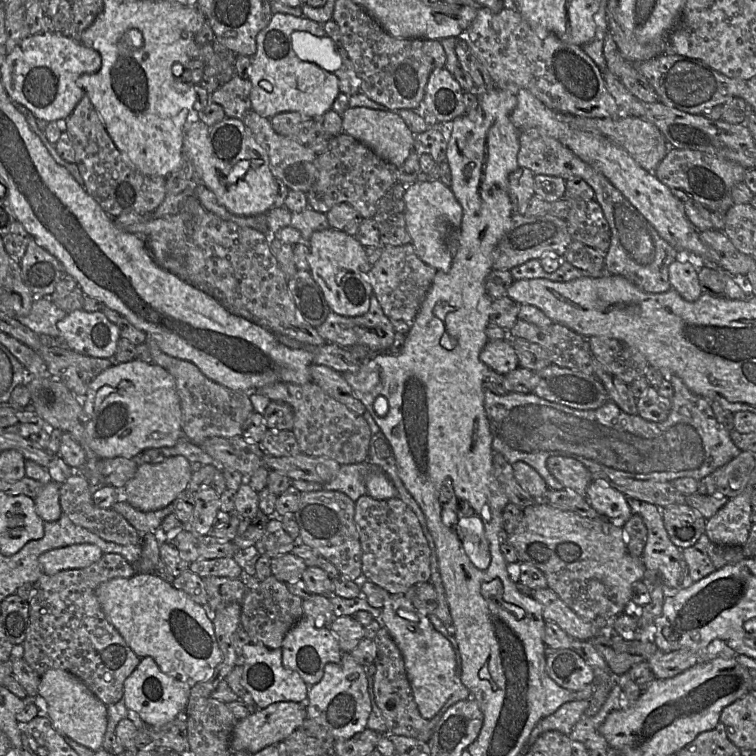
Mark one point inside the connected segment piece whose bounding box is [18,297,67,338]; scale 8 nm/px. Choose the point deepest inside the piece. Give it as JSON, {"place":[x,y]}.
{"place":[44,314]}

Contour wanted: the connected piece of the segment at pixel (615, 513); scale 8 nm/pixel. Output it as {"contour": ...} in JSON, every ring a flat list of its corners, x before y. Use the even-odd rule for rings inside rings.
{"contour":[[593,480,586,489,589,504,604,518,623,526,634,515,627,497,603,480]]}

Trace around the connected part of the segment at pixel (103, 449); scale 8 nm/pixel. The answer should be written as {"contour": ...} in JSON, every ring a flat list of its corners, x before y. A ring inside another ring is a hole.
{"contour":[[137,358,113,363,91,381,85,397,77,396,88,417,88,444,98,457,136,459,147,449,172,447,182,436,182,411,174,377,155,363]]}

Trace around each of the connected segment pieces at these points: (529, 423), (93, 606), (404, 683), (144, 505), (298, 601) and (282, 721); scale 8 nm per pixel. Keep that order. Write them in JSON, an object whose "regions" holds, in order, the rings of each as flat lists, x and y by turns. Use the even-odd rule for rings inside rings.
{"regions":[[[667,375,665,380,671,383,674,394,671,411,662,422,651,422,638,414,627,414,610,401,595,410,577,410,547,401,533,393,497,395,485,389,484,407,492,434,492,449,501,453,511,465,519,461,528,464,545,480,549,489,554,490,564,489,564,486,547,468,546,462,551,456,574,458,591,473,606,473,610,477,657,482,691,477,700,481,738,456,741,450,732,441,730,432,717,421,708,400,691,392,677,375]],[[104,553,100,560,88,567,62,570,54,575,43,574,33,583,29,604,29,626,23,642,23,659,38,674,50,669,62,669,80,679,105,705,123,698,124,682,136,669,141,658,127,645,123,637,107,620,96,595,98,586,110,579,129,578,136,573,134,565,117,553]],[[386,627,377,632,375,642,377,656,375,658,376,672,374,674,374,695,388,727,388,732,394,735,412,737,420,741,430,742,433,734,431,723,423,718,415,702,411,684,407,677,402,654]],[[182,455,168,457,157,464,139,463,134,477,125,486,127,501,145,512,162,509,187,491,191,475,191,463]],[[273,575,260,582,255,590,248,591,241,603,241,628,251,638,252,644,263,644,269,648,280,648,287,632,304,617,303,599,292,594,286,583]],[[277,702,258,709,238,720,230,741,233,753,256,753,263,748,283,743,308,717,305,705,298,702]]]}

